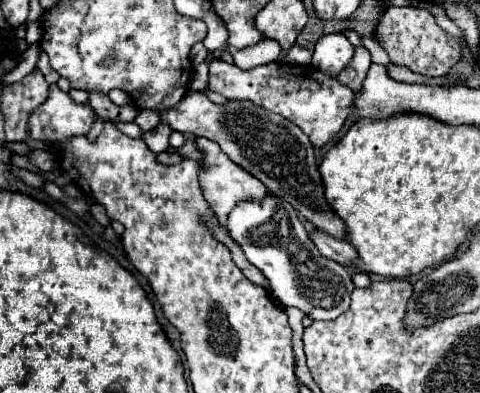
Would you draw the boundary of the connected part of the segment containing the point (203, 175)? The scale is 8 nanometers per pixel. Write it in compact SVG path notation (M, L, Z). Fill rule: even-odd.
M195 139L197 149L203 153L203 157L199 159L201 165L201 173L199 173L199 181L201 181L201 191L205 193L205 199L209 201L209 205L213 205L213 211L217 215L219 222L226 232L226 222L229 211L245 199L253 199L253 201L261 201L261 197L267 195L267 189L261 181L257 181L251 173L245 173L245 169L241 169L239 165L233 165L233 161L229 161L229 157L225 157L225 153L221 153L219 145L207 139Z

